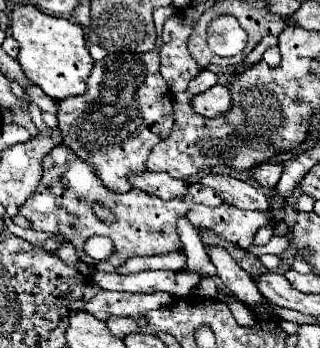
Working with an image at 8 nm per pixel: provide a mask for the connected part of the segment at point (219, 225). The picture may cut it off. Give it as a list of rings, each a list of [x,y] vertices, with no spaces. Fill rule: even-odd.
[[[221,203],[217,207],[207,205],[193,205],[187,213],[187,219],[195,227],[209,227],[229,243],[247,249],[253,243],[255,233],[261,227],[273,223],[271,213],[259,211],[243,211],[229,203]]]

